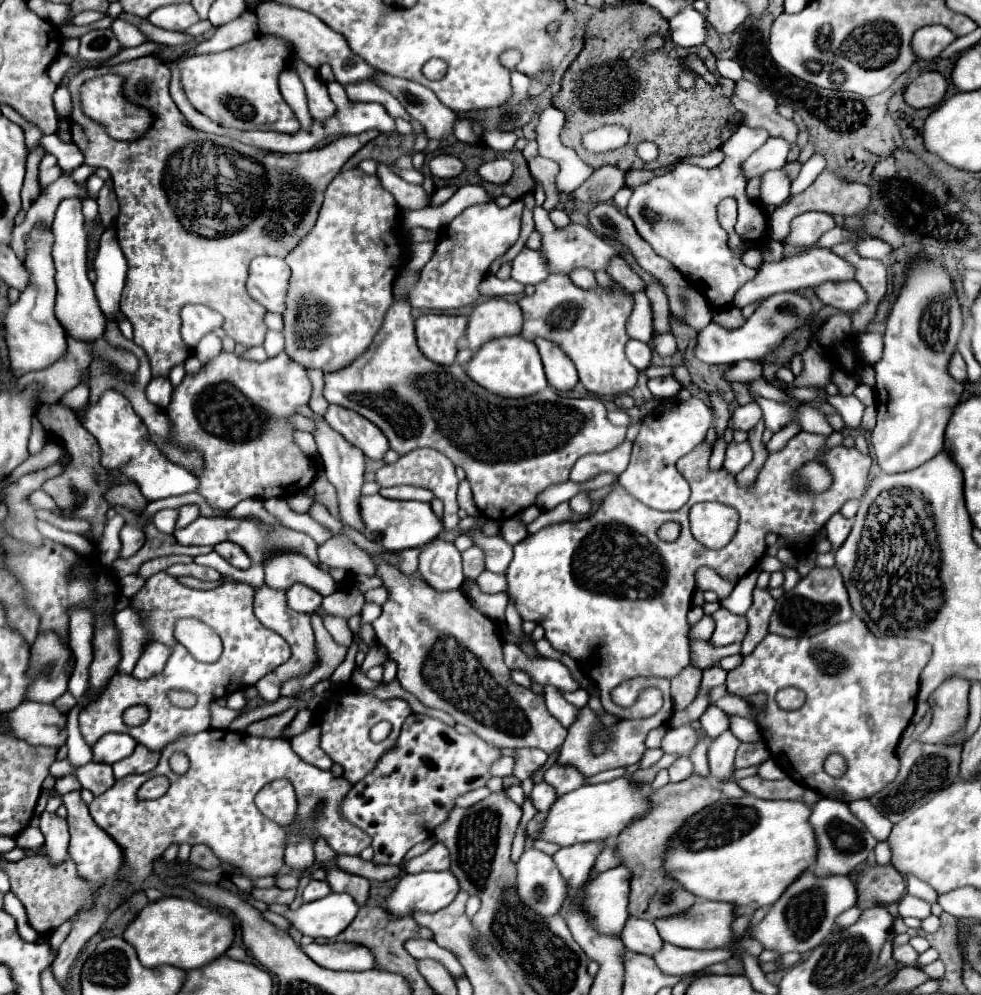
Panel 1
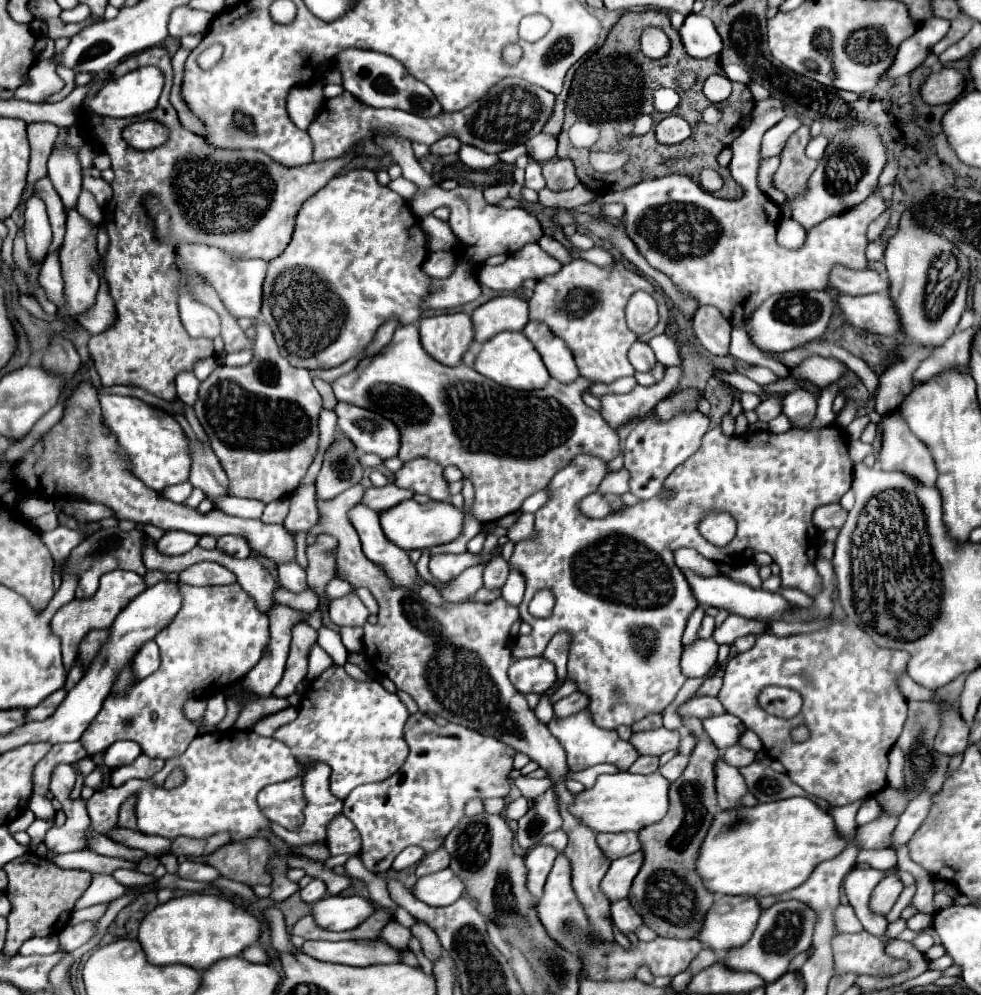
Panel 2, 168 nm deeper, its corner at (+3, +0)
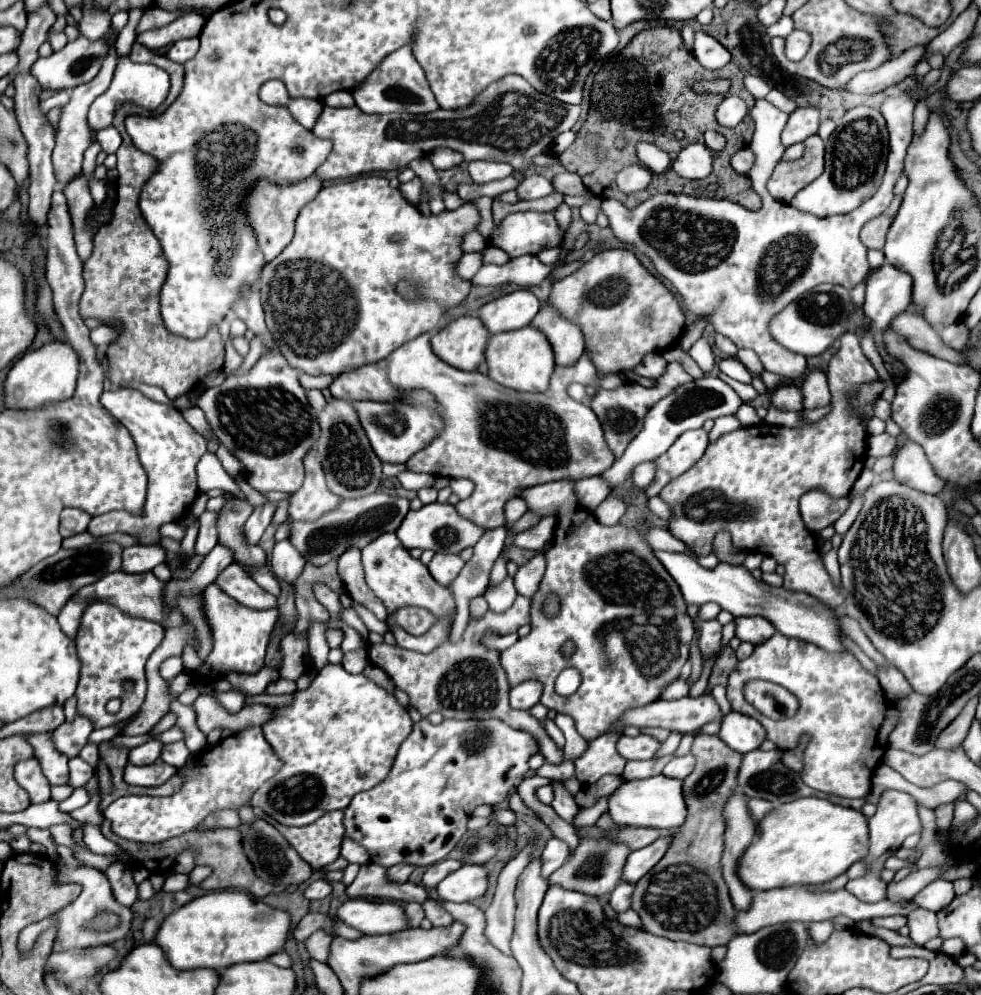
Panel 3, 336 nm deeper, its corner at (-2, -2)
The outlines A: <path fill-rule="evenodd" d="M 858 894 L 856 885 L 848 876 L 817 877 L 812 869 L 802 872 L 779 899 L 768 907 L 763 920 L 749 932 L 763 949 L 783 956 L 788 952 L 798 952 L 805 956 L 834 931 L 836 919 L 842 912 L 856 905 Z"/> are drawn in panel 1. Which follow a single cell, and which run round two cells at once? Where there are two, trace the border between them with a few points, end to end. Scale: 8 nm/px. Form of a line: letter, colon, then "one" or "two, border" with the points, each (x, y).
A: one

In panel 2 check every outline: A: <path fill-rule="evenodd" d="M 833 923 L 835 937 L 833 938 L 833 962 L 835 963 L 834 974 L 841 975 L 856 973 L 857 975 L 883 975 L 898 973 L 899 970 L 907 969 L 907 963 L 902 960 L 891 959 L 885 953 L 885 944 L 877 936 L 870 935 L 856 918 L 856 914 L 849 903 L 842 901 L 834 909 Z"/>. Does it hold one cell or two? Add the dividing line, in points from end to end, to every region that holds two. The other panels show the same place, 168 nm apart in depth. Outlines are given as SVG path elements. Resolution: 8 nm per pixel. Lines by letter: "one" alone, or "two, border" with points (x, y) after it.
A: two, border (864, 930), (850, 933), (836, 934)

